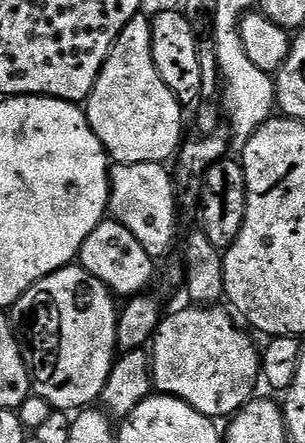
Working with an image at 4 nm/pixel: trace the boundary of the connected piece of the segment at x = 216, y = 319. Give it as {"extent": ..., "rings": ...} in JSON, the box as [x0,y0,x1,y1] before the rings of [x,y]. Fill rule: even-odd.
{"extent":[152,304,260,420],"rings":[[[190,304],[187,310],[167,313],[152,339],[154,390],[184,400],[196,412],[215,420],[229,419],[255,397],[254,381],[260,378],[260,350],[254,342],[217,305]]]}

